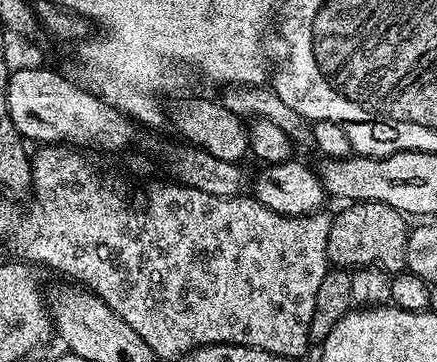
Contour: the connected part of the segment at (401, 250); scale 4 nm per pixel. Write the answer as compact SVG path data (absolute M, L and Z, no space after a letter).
M356 201L331 218L327 259L335 267L378 267L392 275L406 270L405 247L408 218L393 207L376 201Z

